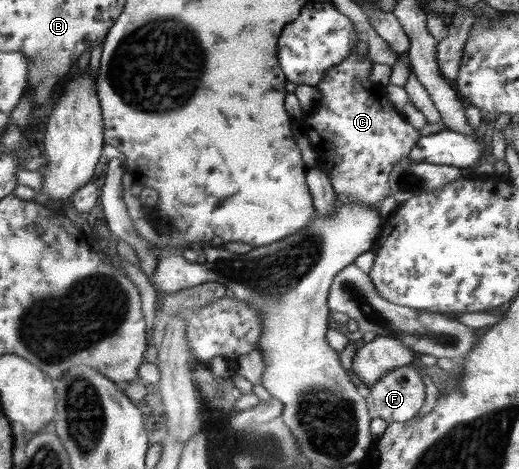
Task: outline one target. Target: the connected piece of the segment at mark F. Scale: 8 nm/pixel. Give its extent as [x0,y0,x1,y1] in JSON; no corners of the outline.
[366,366,425,423]

